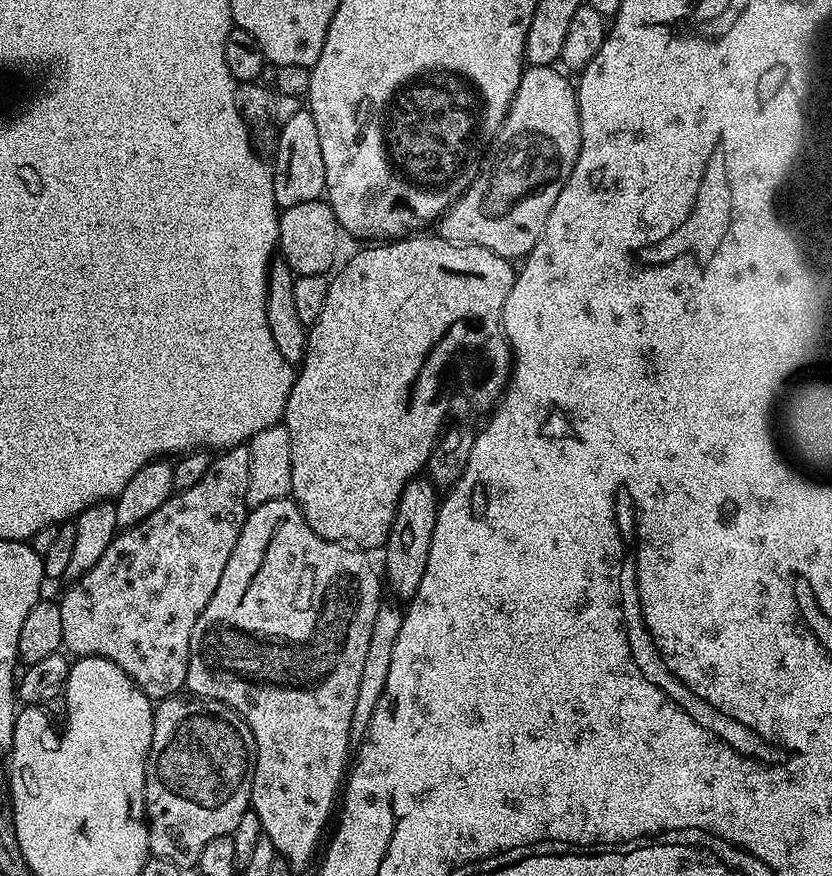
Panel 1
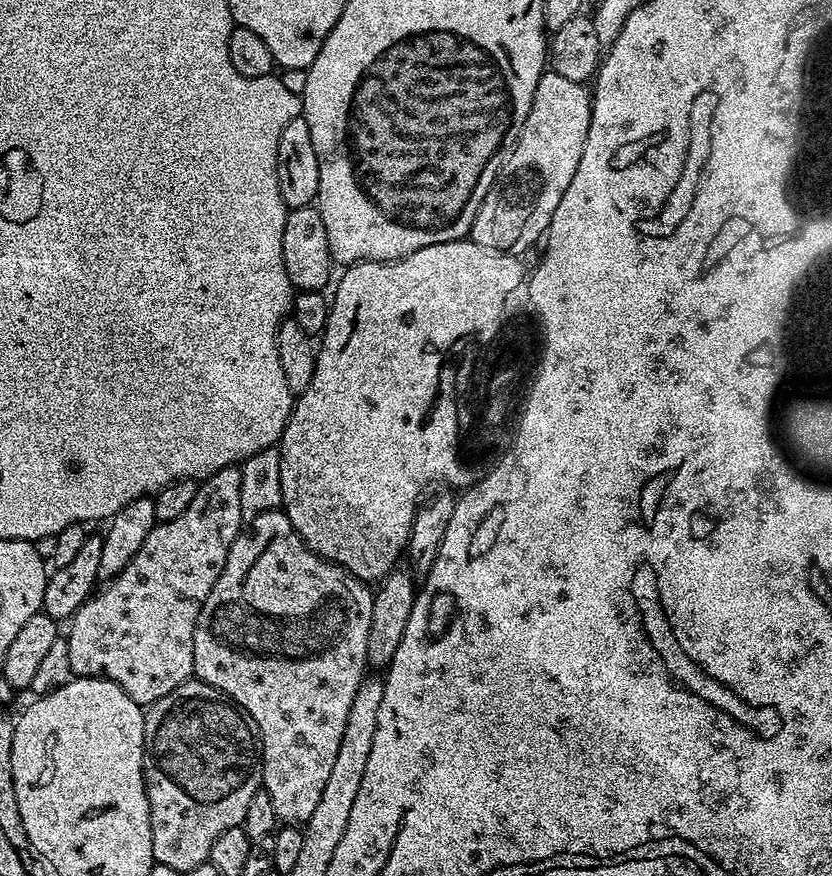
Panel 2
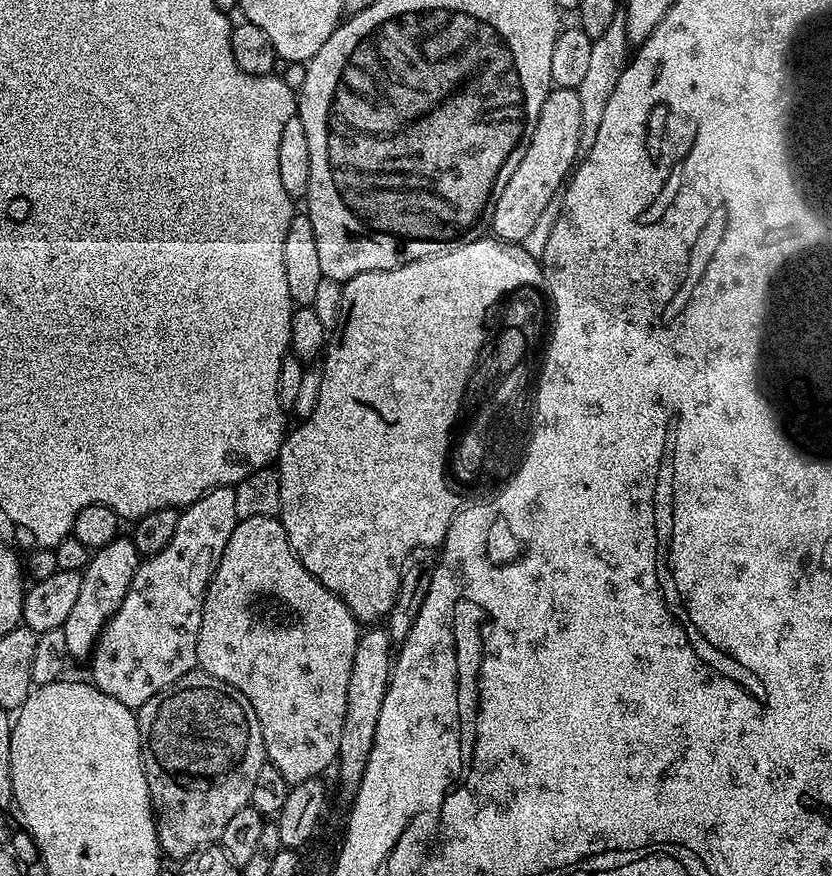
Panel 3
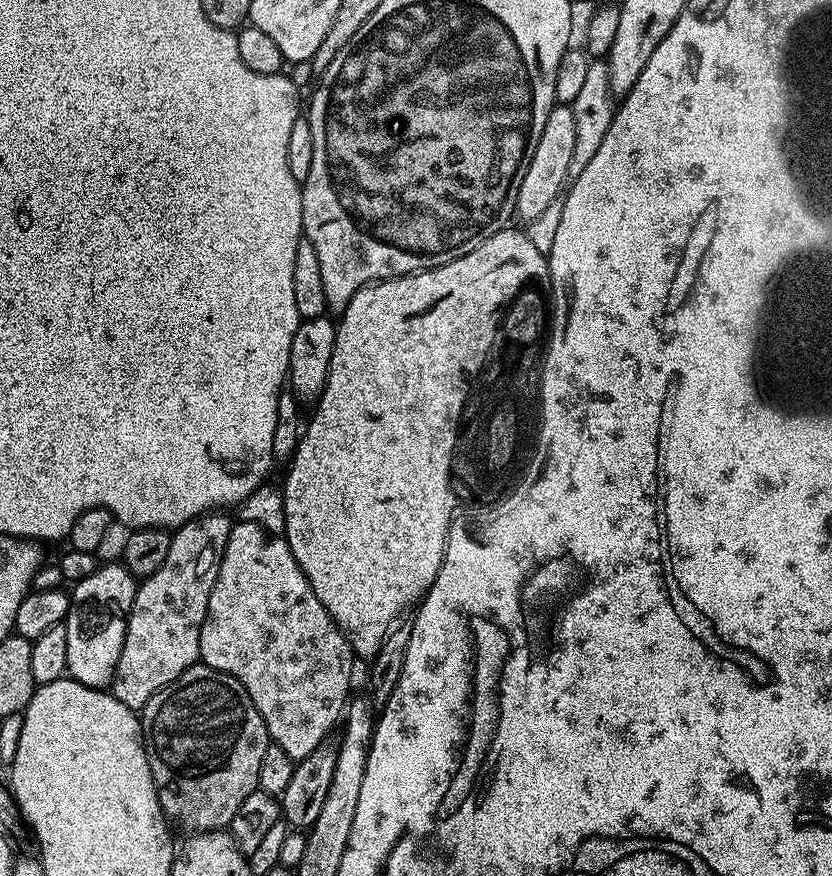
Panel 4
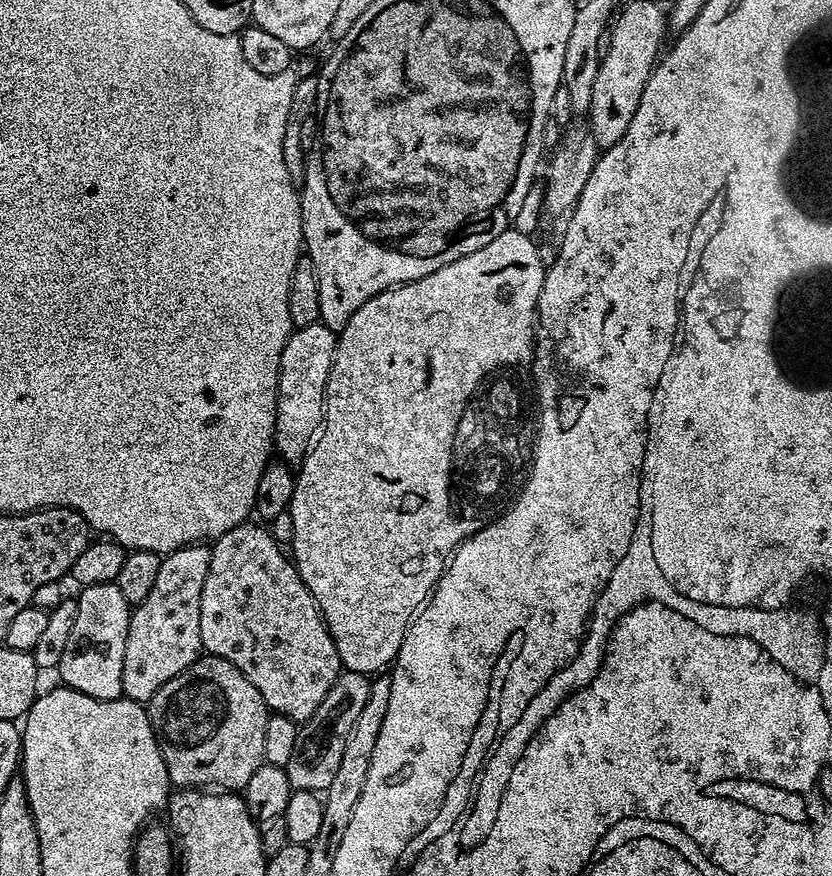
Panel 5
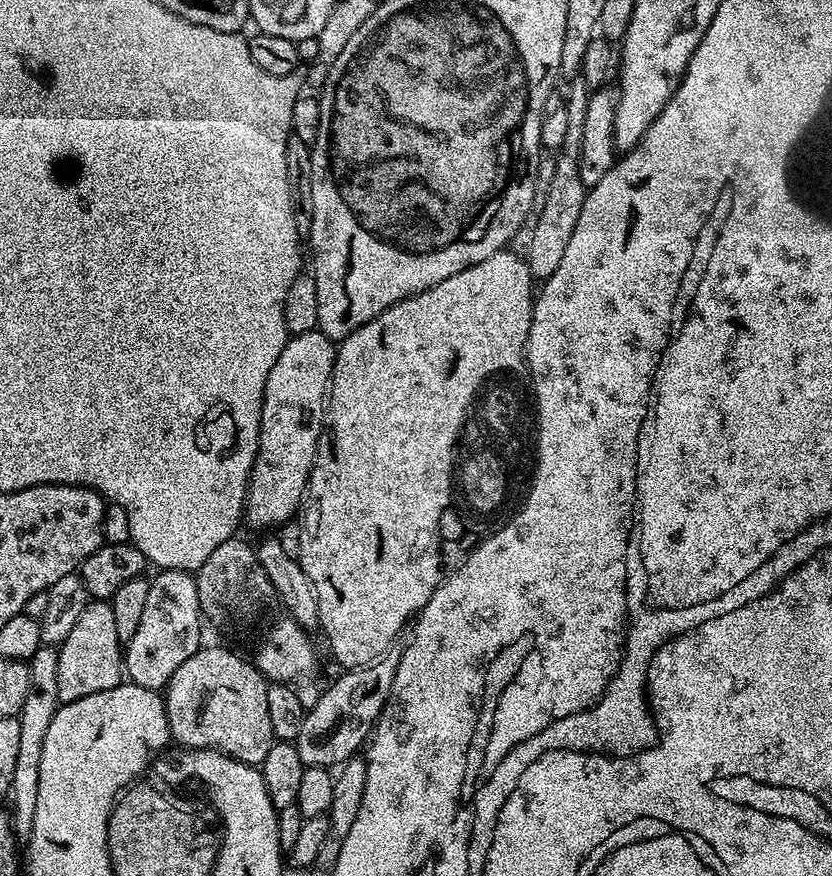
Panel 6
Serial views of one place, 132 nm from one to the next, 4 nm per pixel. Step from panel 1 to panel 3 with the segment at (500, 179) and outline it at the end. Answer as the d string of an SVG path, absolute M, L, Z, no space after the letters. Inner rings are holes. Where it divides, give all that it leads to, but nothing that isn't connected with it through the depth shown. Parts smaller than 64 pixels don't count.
M553 87L546 102L542 102L542 114L538 114L530 146L526 146L526 154L522 162L518 162L518 170L514 170L514 178L506 182L506 190L502 190L502 194L495 197L491 205L490 232L495 239L520 244L526 234L534 230L546 206L550 206L551 200L561 195L578 163L581 134L582 102L578 102L576 89Z

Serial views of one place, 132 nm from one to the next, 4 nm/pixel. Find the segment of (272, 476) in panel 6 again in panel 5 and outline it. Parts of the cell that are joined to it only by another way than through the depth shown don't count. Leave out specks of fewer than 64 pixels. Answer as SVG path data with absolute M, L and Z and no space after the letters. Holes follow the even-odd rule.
M315 323L297 328L282 350L278 402L276 403L275 451L289 465L299 465L308 455L324 422L324 395L336 353L337 333L325 324Z

